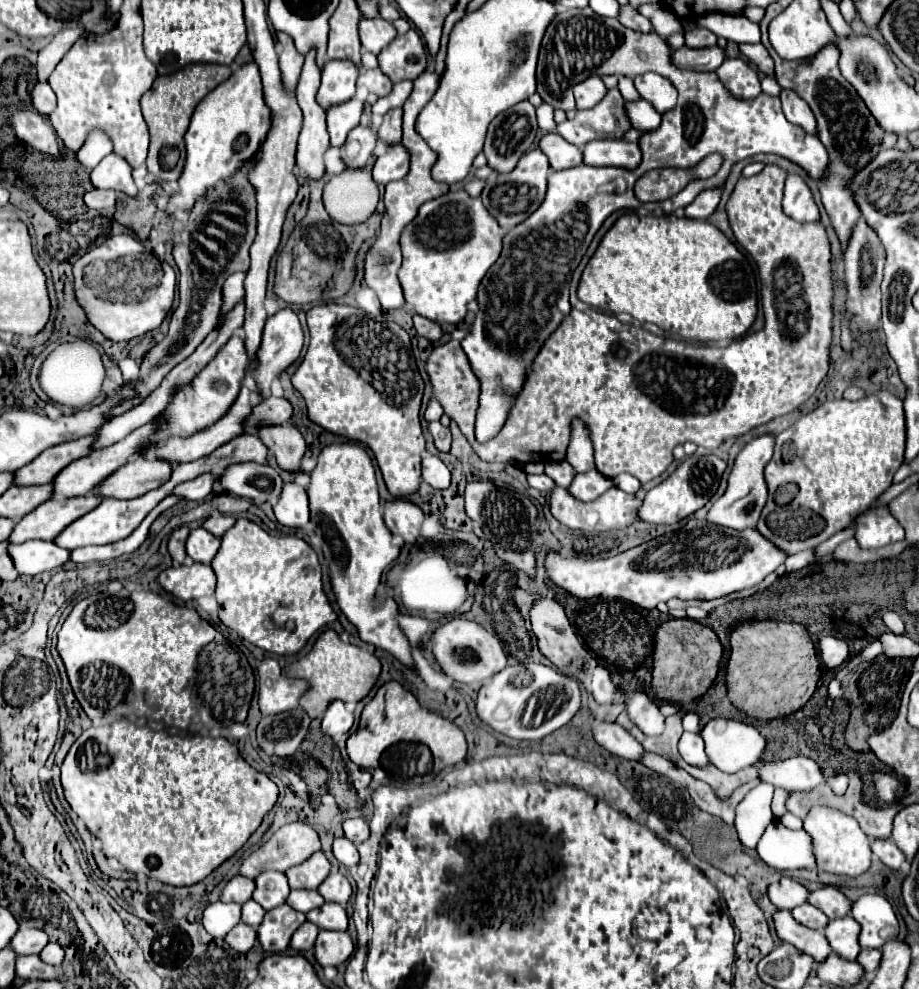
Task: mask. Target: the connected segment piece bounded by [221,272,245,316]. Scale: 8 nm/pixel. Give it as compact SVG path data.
M235 272L235 274L231 274L231 276L225 280L225 284L223 284L223 300L225 300L225 306L223 306L223 310L221 310L221 316L223 316L231 306L235 306L235 302L243 300L243 278L245 278L243 272Z

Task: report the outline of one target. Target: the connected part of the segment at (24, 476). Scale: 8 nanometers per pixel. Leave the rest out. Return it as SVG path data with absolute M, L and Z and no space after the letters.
M91 434L91 436L83 436L79 440L71 440L71 442L63 442L59 446L47 448L47 452L39 454L39 458L35 458L33 462L29 462L27 466L23 466L15 472L15 484L27 486L27 484L53 482L55 476L65 466L69 466L71 462L75 462L83 456L89 456L95 442L97 442L97 438L95 438L95 434Z

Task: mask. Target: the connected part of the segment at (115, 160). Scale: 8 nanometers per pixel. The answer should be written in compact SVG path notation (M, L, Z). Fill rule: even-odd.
M117 154L105 156L91 172L91 182L95 188L121 190L129 196L137 196L137 186L131 178L131 166Z

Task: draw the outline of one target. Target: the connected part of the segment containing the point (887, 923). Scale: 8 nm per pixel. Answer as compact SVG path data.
M863 894L851 904L851 916L861 926L861 948L881 948L899 934L897 916L891 904L879 894Z

